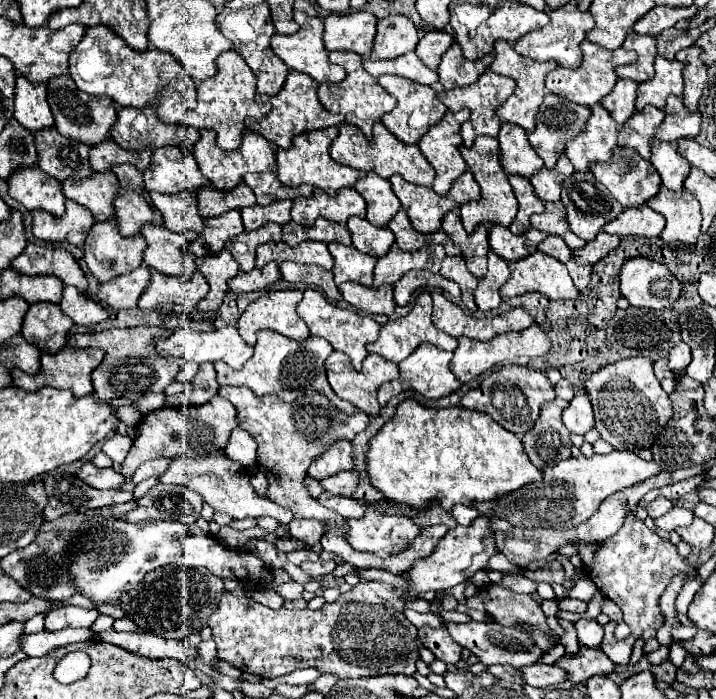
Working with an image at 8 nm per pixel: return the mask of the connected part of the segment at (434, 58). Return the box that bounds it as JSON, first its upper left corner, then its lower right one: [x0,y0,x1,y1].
[416,30,454,70]

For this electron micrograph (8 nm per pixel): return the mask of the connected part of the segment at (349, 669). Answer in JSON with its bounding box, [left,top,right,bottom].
[208,580,420,678]

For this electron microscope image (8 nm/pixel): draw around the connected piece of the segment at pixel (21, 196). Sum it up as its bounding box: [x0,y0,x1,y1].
[8,166,66,218]

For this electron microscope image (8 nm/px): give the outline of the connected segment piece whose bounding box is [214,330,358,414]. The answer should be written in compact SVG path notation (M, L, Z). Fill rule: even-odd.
M260 330L254 356L244 364L242 370L232 370L224 362L216 362L214 368L218 372L220 386L248 386L258 398L276 396L284 402L296 402L306 398L308 392L320 392L322 396L328 396L328 400L332 400L334 408L340 408L342 412L348 412L348 414L358 412L354 404L340 400L328 384L324 362L332 352L334 348L326 340L320 340L316 336L310 336L304 340L292 340L272 330Z

